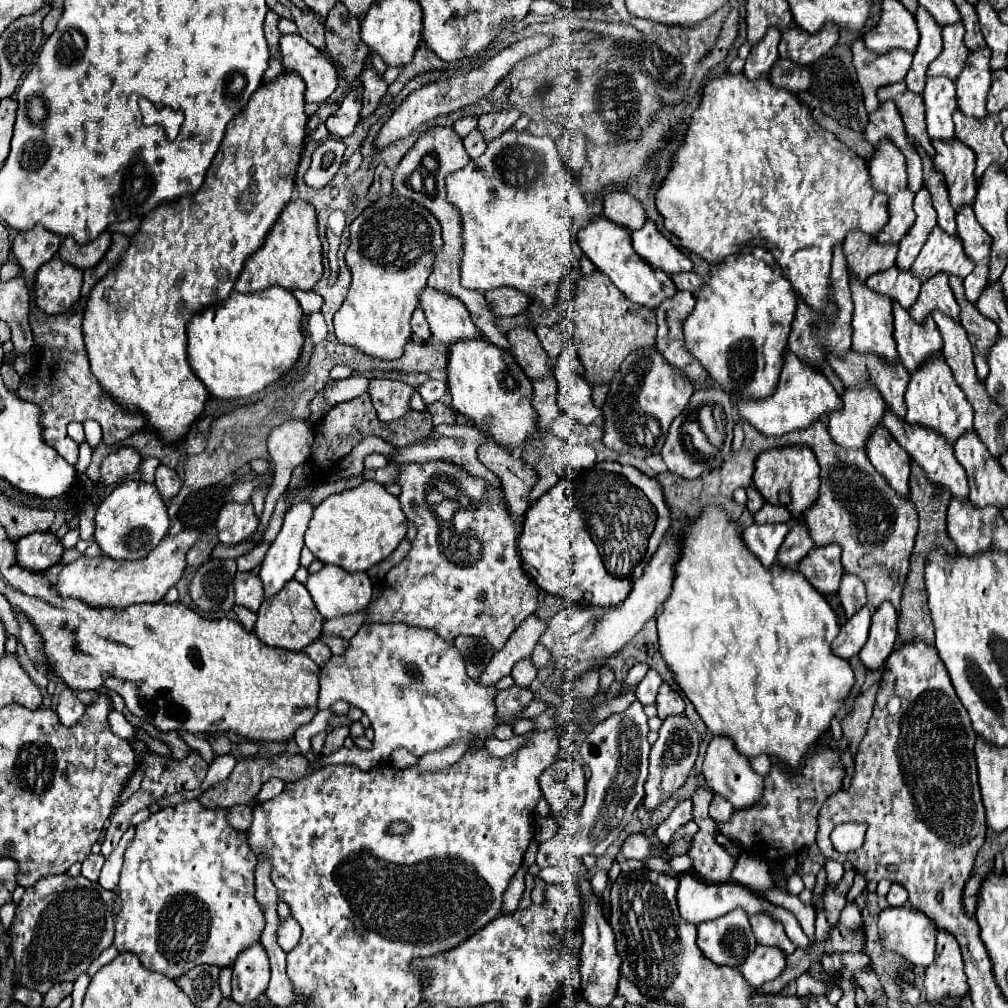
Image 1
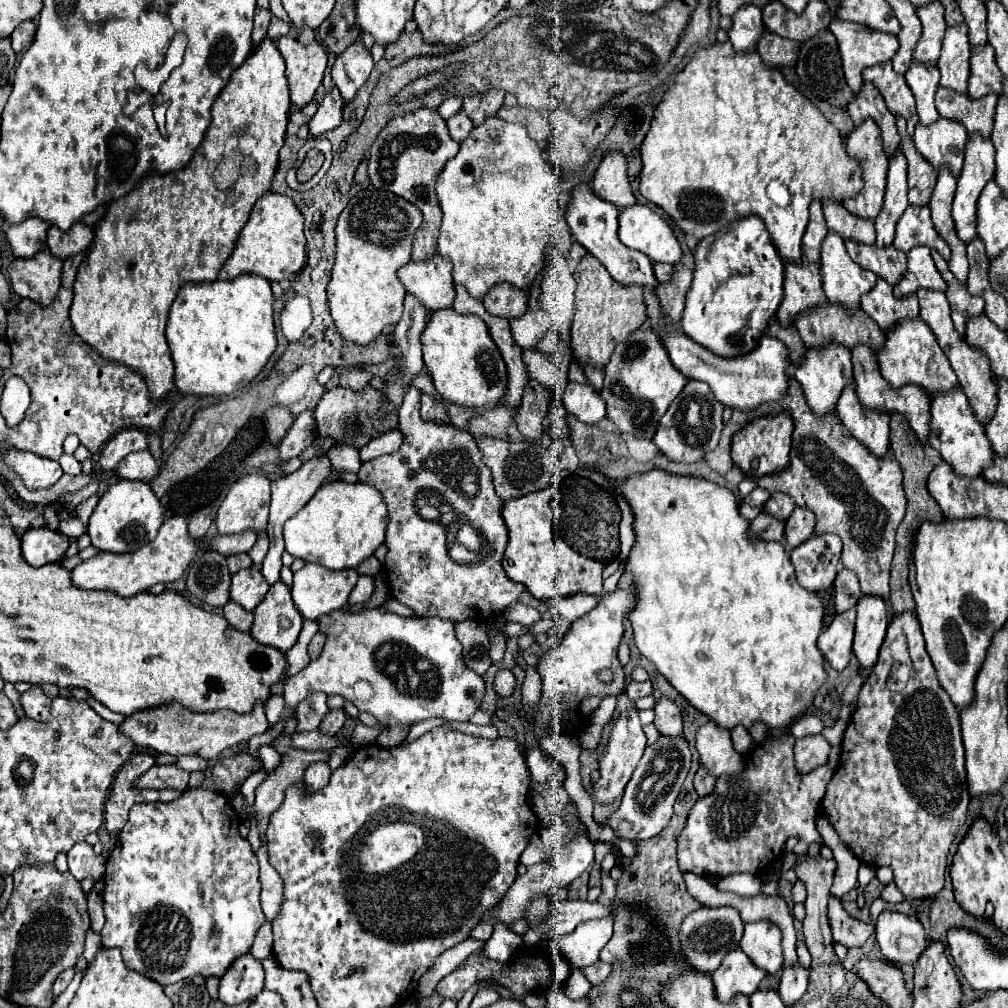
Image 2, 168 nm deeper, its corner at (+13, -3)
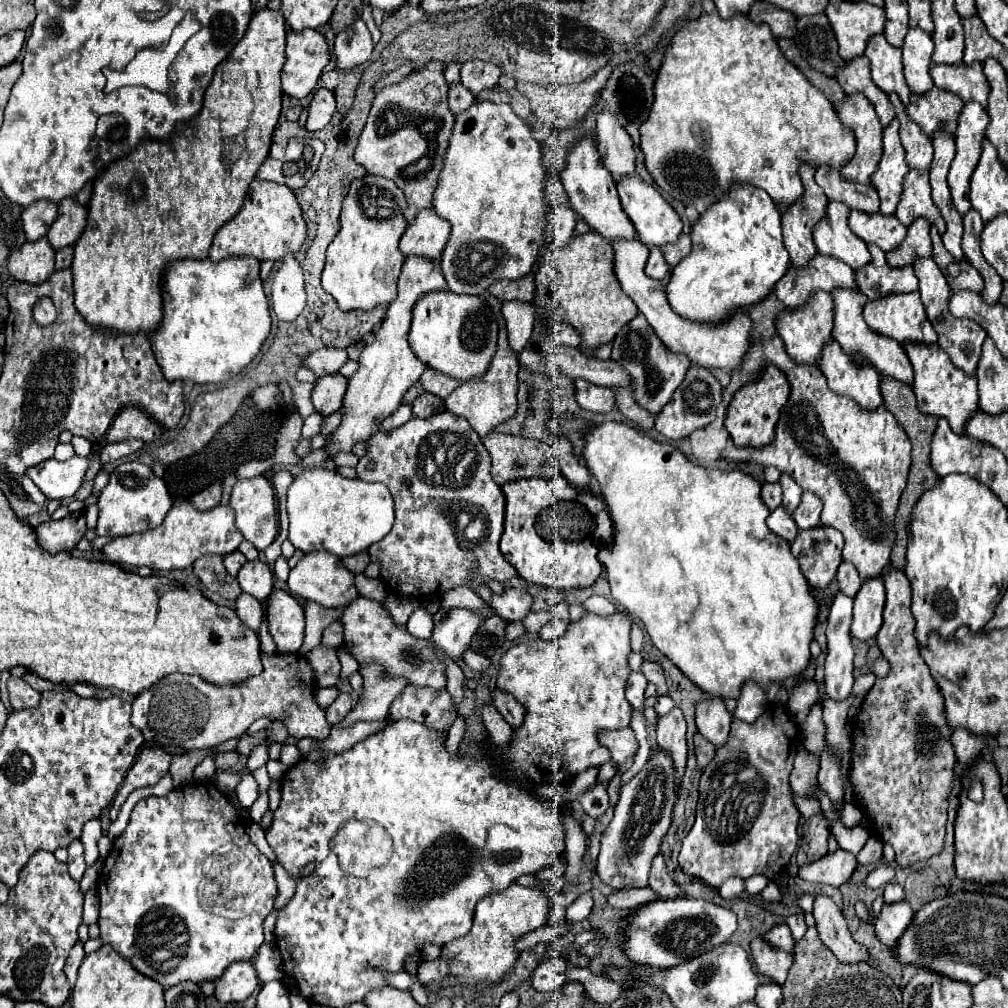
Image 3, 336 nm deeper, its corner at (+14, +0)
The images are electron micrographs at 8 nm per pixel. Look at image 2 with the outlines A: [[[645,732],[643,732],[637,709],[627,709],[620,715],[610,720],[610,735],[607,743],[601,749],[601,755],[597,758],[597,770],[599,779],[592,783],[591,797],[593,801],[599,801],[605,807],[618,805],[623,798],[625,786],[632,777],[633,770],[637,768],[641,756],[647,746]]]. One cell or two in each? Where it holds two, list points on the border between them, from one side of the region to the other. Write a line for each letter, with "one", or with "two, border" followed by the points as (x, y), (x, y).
A: one

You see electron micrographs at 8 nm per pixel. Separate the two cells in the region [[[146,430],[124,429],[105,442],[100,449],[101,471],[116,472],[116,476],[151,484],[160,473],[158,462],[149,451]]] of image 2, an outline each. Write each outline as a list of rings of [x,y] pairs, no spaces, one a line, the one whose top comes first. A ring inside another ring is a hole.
[[[124,429],[105,442],[99,455],[101,471],[115,470],[130,453],[146,450],[148,447],[146,432],[142,429]]]
[[[136,451],[125,457],[114,472],[120,478],[151,484],[160,473],[160,464],[149,451]]]

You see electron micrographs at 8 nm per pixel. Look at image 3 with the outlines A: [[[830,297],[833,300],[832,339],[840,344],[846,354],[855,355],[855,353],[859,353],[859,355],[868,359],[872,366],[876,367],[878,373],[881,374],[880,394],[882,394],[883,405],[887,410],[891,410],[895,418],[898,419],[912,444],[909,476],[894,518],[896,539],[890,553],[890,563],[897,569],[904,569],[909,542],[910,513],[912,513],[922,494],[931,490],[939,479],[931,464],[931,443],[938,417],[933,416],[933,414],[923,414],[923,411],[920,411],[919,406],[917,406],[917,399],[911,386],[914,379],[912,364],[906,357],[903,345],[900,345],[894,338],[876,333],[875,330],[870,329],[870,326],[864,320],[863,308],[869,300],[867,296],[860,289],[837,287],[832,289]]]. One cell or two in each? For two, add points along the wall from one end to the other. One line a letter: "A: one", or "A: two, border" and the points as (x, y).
A: two, border (881, 375), (887, 374), (910, 385)

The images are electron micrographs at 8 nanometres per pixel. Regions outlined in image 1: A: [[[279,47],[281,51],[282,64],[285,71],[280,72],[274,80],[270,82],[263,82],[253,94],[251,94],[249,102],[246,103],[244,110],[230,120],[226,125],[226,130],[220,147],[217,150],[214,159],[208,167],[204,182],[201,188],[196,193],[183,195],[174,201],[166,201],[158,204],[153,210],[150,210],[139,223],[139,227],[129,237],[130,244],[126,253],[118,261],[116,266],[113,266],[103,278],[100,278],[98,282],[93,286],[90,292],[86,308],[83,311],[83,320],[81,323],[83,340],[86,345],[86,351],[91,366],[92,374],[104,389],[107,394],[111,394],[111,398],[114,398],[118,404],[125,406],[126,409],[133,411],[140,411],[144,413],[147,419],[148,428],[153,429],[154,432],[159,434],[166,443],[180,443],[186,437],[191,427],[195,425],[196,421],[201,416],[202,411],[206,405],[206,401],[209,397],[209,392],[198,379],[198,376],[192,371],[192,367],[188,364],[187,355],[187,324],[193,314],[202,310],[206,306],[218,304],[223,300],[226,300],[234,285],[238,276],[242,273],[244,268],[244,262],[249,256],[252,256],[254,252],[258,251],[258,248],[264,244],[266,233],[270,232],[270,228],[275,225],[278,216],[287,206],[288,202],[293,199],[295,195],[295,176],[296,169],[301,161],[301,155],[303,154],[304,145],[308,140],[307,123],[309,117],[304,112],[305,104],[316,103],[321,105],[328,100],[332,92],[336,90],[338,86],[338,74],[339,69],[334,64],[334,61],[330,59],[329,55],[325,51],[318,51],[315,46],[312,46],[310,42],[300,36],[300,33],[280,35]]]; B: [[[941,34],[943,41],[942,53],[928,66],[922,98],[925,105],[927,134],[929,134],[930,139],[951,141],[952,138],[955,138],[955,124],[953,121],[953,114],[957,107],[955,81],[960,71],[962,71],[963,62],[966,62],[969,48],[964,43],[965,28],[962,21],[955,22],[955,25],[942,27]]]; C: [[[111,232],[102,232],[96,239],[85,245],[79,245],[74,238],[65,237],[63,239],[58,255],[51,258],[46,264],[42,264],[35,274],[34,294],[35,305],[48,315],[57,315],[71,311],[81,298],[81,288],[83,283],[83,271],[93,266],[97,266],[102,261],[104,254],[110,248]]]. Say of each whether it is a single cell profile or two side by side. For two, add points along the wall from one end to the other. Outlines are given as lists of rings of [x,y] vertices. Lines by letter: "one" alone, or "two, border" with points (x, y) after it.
A: two, border (285, 71), (295, 72), (301, 78), (304, 83), (305, 100), (307, 102)
B: two, border (927, 76), (946, 75), (954, 81)
C: two, border (56, 255), (64, 261), (76, 265), (82, 271)

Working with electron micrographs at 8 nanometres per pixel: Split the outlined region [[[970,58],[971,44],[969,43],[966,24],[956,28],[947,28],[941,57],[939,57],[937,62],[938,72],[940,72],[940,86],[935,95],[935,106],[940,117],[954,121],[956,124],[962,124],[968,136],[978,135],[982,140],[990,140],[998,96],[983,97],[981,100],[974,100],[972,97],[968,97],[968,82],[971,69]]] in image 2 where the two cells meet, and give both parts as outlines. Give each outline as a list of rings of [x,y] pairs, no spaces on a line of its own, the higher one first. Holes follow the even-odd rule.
[[[966,24],[947,28],[943,40],[941,57],[937,62],[940,72],[940,87],[968,95],[968,82],[971,69],[971,44]]]
[[[940,86],[935,95],[935,106],[940,117],[962,124],[968,136],[978,135],[982,140],[991,138],[997,102],[998,96],[974,100]]]

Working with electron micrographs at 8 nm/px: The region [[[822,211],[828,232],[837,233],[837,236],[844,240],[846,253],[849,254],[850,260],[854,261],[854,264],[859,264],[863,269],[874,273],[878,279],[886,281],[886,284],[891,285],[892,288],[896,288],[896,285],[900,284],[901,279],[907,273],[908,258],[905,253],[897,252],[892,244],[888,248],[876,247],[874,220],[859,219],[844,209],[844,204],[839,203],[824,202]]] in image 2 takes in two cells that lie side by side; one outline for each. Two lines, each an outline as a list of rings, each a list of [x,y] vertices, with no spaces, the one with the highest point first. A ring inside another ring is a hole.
[[[824,202],[822,211],[828,232],[837,233],[844,242],[850,240],[862,245],[876,244],[874,220],[859,219],[839,203]]]
[[[855,241],[845,242],[846,253],[854,264],[874,273],[876,277],[886,284],[896,288],[901,279],[905,277],[908,268],[908,258],[905,253],[897,252],[891,244],[888,248],[877,248],[874,245],[862,245]]]

